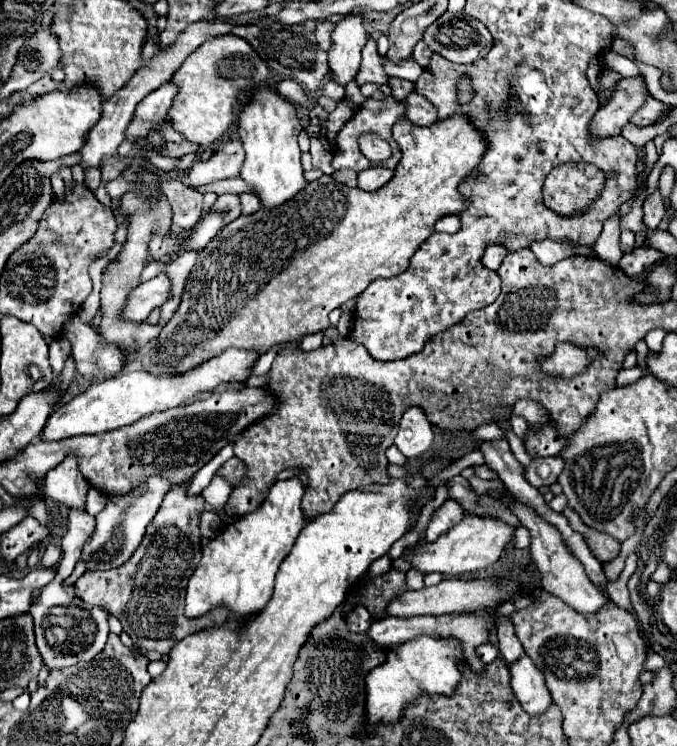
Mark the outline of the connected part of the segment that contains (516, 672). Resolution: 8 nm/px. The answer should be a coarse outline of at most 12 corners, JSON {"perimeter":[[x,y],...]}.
{"perimeter":[[523,655],[509,665],[511,685],[529,715],[551,703],[543,673]]}

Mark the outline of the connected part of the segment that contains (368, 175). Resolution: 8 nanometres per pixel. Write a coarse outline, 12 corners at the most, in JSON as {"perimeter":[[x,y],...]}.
{"perimeter":[[385,167],[363,169],[359,189],[375,191],[383,187],[393,171]]}

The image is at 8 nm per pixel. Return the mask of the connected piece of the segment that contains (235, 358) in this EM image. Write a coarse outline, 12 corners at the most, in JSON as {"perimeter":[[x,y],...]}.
{"perimeter":[[253,351],[185,375],[119,373],[51,413],[41,441],[105,433],[245,381]]}

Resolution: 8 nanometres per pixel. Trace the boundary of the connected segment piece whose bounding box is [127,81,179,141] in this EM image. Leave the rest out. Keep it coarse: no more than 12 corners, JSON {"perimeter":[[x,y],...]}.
{"perimeter":[[173,81],[151,91],[135,109],[127,139],[161,123],[179,87]]}

